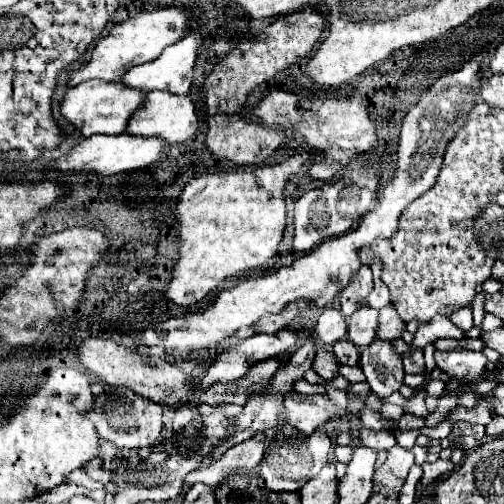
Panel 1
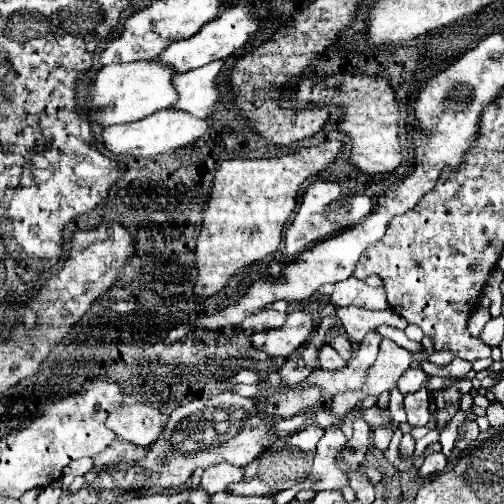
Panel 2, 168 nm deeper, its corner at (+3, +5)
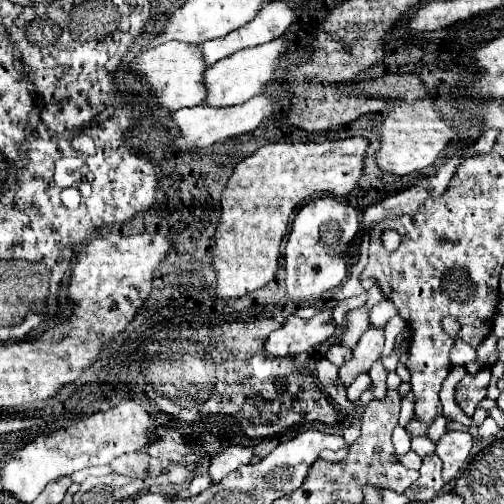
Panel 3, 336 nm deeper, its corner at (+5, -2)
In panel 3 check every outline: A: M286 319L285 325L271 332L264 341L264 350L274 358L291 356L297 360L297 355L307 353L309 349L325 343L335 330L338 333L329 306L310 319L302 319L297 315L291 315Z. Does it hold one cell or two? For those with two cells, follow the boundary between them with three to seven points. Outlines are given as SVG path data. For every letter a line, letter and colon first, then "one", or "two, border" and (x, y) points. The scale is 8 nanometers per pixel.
A: one

